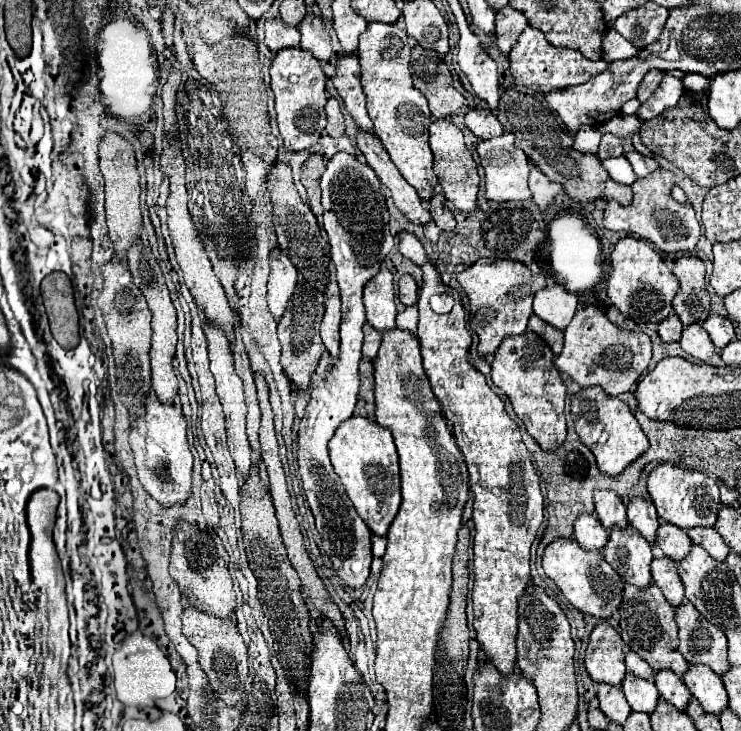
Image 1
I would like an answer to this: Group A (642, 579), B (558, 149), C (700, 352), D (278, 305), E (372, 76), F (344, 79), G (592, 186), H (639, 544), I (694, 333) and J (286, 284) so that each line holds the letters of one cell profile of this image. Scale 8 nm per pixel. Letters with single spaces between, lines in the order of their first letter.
A H
B G
C I
D J
E
F

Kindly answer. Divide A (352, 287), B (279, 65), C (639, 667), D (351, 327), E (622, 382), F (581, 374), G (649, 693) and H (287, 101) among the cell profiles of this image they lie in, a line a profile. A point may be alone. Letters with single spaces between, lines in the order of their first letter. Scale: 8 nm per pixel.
A D
B H
C
E F
G

